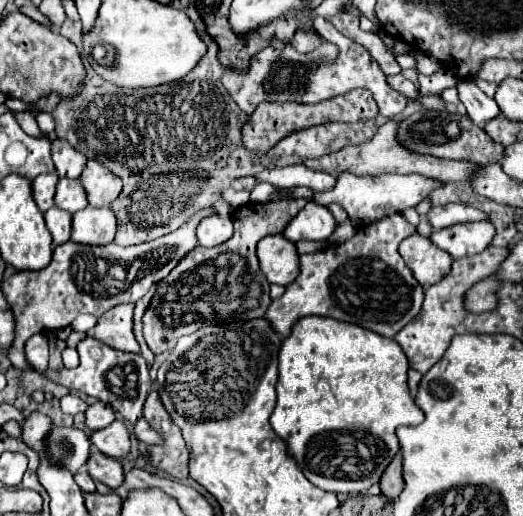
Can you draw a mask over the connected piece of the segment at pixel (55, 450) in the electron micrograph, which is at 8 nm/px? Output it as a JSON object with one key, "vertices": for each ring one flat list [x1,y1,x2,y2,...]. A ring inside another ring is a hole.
{"vertices":[[54,427,54,433,50,433,50,457,54,457,54,461,62,461,66,469,76,473,76,469,86,463,88,455,90,441,84,431,74,427]]}

